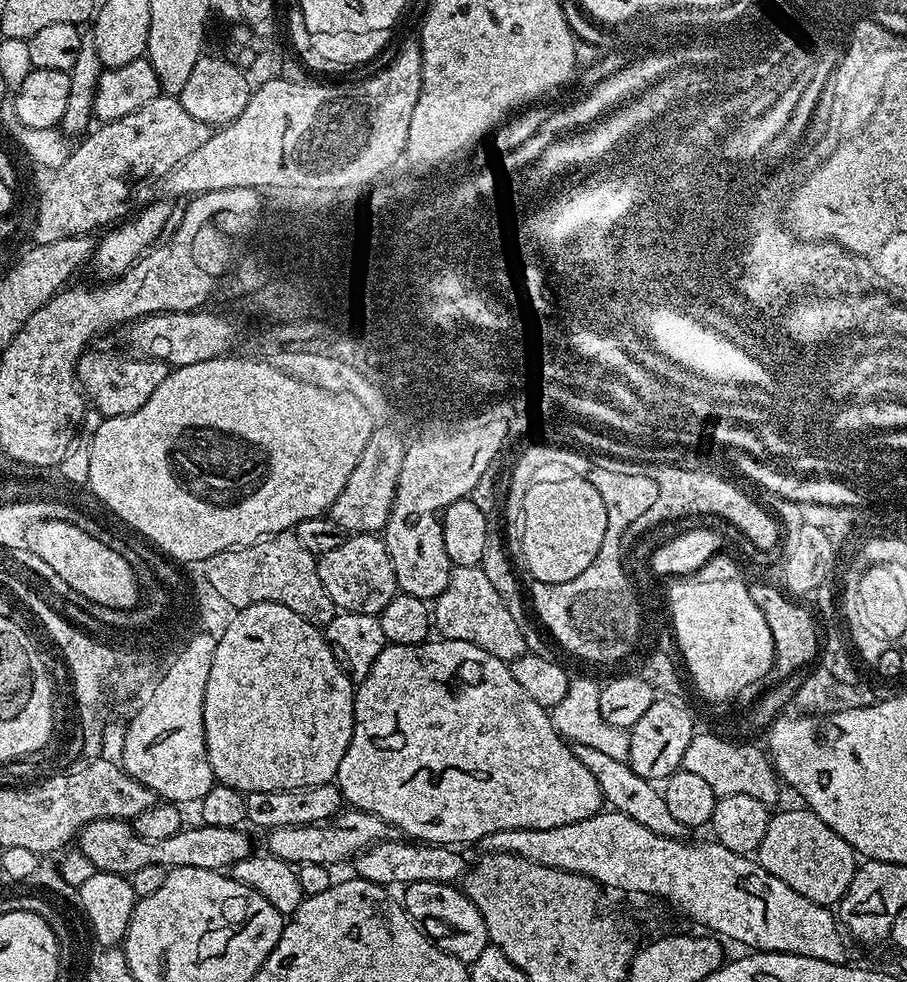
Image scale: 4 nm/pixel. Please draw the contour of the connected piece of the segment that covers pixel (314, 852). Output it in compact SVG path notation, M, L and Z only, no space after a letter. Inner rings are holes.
M344 810L323 824L307 824L306 826L290 826L289 828L273 828L267 833L268 848L271 855L286 863L299 866L306 862L337 866L343 860L351 861L357 852L364 851L371 844L385 839L386 825L374 814L359 810Z

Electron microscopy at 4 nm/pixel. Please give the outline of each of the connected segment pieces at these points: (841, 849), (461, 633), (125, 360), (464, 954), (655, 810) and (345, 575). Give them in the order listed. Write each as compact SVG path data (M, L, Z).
M807 807L792 808L789 812L780 812L771 817L766 826L766 838L762 838L758 859L770 874L782 878L790 890L798 890L802 898L810 898L810 902L818 902L825 906L839 905L840 899L848 892L850 882L854 878L858 867L857 853L852 851L851 845L847 844L841 836L830 826L822 822Z
M453 567L452 576L446 582L446 590L442 590L442 594L437 596L434 601L434 628L435 631L440 631L437 633L445 640L470 642L474 646L494 654L494 658L505 662L517 660L518 657L528 651L526 638L522 638L522 630L518 630L518 622L514 622L510 610L506 610L506 602L502 602L498 590L494 590L494 586L486 579L486 574L480 567Z
M135 354L128 356L108 356L103 360L96 356L92 361L81 363L78 368L79 375L83 377L82 392L87 403L101 413L104 418L134 414L138 406L146 406L150 394L166 382L170 365L161 360L141 358Z
M414 882L407 885L403 892L402 907L408 917L446 954L470 966L478 958L478 954L482 954L482 950L490 947L486 922L482 922L478 906L474 906L474 902L470 902L470 898L456 884Z
M575 745L576 756L594 774L594 782L602 790L607 807L609 809L626 814L634 818L634 822L639 822L641 826L646 826L646 830L654 830L654 834L662 834L666 838L675 840L685 839L686 829L674 814L670 814L670 809L666 807L666 798L663 791L653 781L642 778L634 774L632 767L624 760L610 758L606 754L600 753L599 750L593 750L590 746Z
M376 534L349 535L342 542L342 546L330 550L330 554L317 559L316 569L326 594L330 594L337 609L346 612L374 616L380 614L383 608L398 595L390 554L383 539Z

